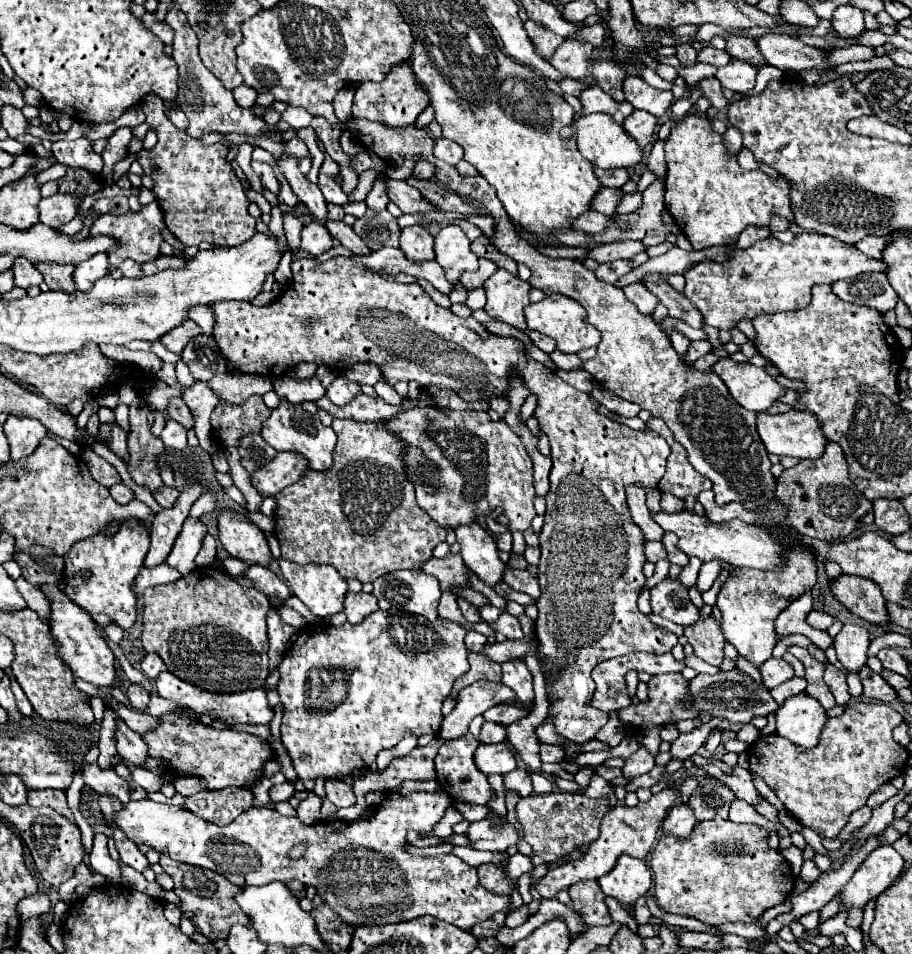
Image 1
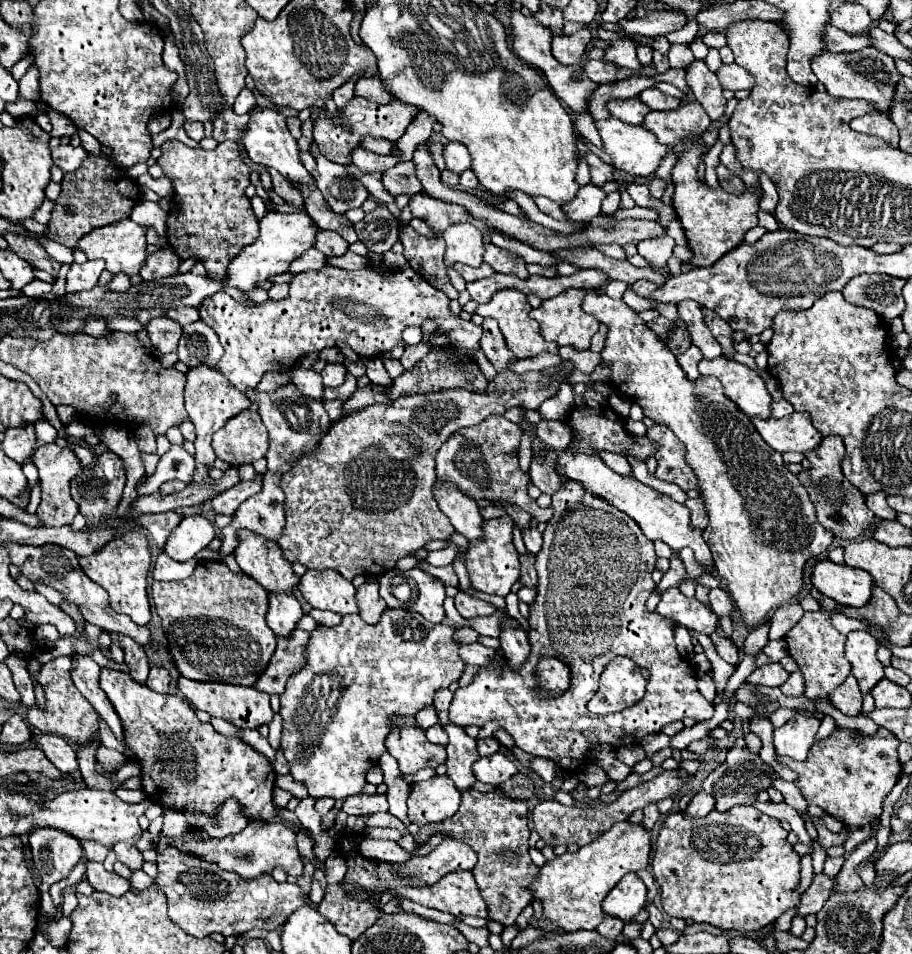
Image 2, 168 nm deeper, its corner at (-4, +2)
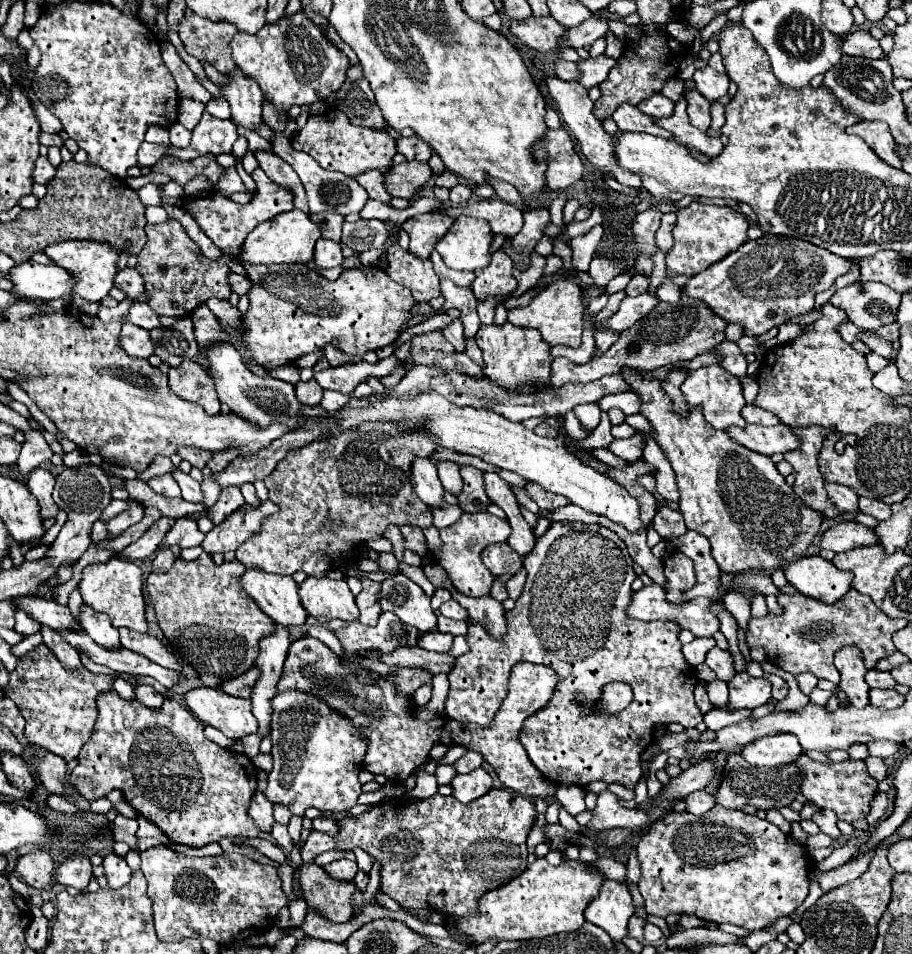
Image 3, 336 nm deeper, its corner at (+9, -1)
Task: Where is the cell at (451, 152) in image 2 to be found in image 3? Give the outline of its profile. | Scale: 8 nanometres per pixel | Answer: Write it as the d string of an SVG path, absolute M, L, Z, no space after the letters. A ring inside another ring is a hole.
M449 170L441 172L441 174L437 176L437 180L435 180L435 186L443 186L443 188L453 188L453 186L457 186L457 184L459 184L459 178L457 178L453 172L449 172Z

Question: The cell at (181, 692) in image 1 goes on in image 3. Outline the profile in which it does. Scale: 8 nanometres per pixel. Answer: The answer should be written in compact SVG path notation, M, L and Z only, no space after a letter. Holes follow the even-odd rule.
M195 688L185 694L193 716L203 724L221 730L233 740L257 732L257 720L251 712L251 700L229 696L217 688Z

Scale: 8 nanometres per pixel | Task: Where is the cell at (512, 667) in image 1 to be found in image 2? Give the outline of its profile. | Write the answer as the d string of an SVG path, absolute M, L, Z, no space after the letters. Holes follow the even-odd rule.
M516 619L502 623L500 649L504 651L504 657L508 659L510 669L518 671L526 663L526 659L530 655L530 643L528 643L524 629L520 627L520 623Z

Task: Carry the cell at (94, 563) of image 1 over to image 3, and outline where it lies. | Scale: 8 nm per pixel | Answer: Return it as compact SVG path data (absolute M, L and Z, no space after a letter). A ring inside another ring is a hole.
M111 558L107 564L89 564L83 570L83 580L79 582L81 588L81 596L83 602L87 606L91 606L97 612L105 612L111 618L111 624L115 628L129 628L135 632L147 632L147 620L145 620L145 598L143 598L143 572L139 566L135 566L133 562L125 562L119 558Z

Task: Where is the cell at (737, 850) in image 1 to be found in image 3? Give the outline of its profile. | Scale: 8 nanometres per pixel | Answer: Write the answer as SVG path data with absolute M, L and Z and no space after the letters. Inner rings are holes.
M713 806L709 812L705 812L705 816L693 816L689 812L671 812L663 818L663 822L655 824L653 828L649 828L637 842L637 860L641 864L641 878L639 878L639 892L641 896L645 898L645 910L649 914L655 914L655 916L661 916L661 918L667 918L671 912L677 912L677 914L695 914L697 918L701 918L703 922L715 922L715 924L737 924L737 926L743 926L747 930L761 930L761 928L769 928L769 924L773 924L773 920L781 918L781 916L789 916L793 914L801 904L803 900L807 898L809 894L809 880L807 880L807 874L813 866L813 862L807 858L807 850L805 846L801 846L799 842L795 842L789 834L785 836L777 826L773 826L771 822L767 820L761 820L757 816L749 816L741 810L727 810L727 808L721 808L721 806Z

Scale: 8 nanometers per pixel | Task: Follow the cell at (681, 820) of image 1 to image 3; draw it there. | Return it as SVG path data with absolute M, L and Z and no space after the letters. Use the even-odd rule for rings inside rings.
M699 790L699 792L689 794L689 796L685 798L685 802L687 802L687 810L689 810L691 814L701 816L701 814L705 814L707 810L711 810L711 808L715 806L715 796L709 794L709 792L705 792L705 790Z

